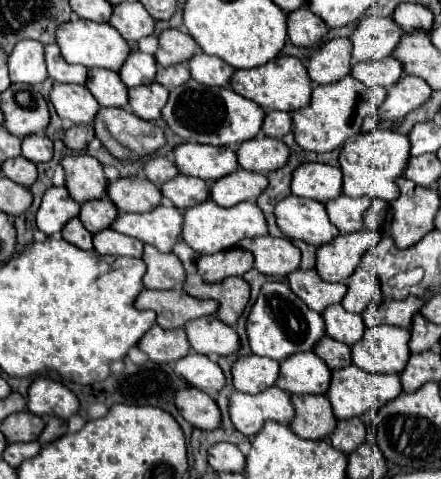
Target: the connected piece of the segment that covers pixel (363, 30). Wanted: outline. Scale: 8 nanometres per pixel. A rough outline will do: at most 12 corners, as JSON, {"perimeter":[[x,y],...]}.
{"perimeter":[[366,16],[350,36],[356,62],[394,54],[402,28]]}

